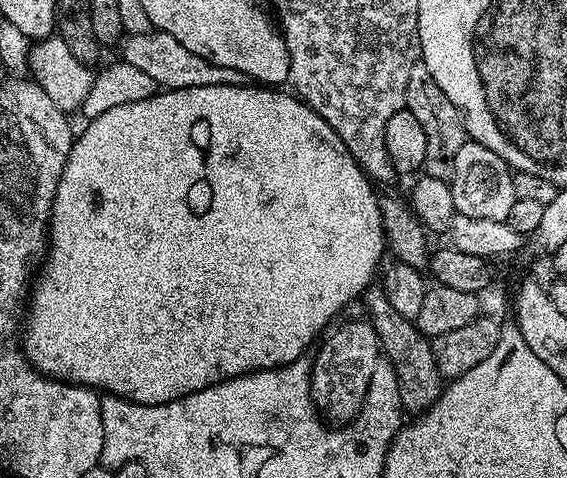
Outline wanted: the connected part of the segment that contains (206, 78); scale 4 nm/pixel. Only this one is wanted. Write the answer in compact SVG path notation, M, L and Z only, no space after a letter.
M153 29L147 35L125 35L120 47L120 58L127 65L135 65L140 72L147 73L158 88L166 91L203 85L242 85L247 79L247 76L235 69L215 65L203 57L195 57L191 49L183 49L183 45L179 45L179 41L175 41L175 37L166 31Z

